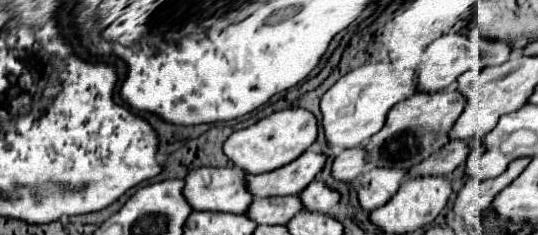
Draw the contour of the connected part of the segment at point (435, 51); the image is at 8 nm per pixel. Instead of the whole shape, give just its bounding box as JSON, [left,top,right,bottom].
[416,34,512,92]

